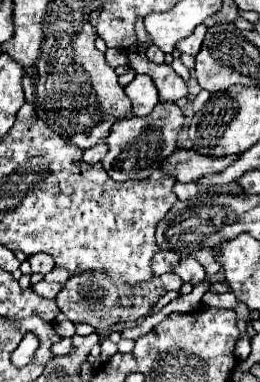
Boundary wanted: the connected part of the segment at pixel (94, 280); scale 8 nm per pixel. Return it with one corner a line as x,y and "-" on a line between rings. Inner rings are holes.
80,273
68,279
62,291
56,295
56,305
74,323
88,323
96,329
108,329
116,323
132,323
140,317
150,315
152,307
166,291
180,291
182,279
174,273
152,277
150,283
138,285
114,285
104,273

